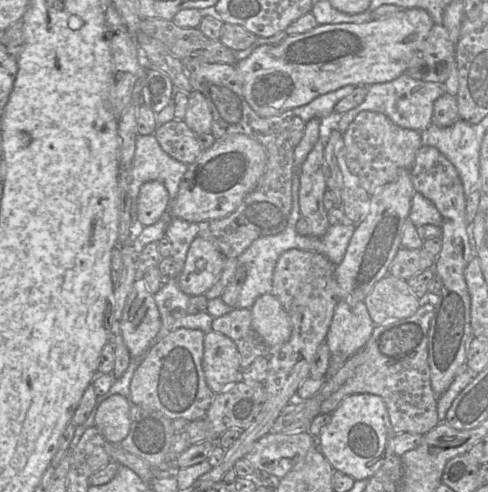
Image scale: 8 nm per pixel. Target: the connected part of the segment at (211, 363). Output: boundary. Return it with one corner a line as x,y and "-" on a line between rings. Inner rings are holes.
211,331
204,336
202,366
207,385
215,394
242,379
235,342
218,332

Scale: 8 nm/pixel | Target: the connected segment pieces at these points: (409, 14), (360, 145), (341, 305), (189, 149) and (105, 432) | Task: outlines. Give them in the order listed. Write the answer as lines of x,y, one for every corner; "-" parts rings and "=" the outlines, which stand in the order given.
403,8
391,17
361,24
319,24
280,43
259,46
234,66
245,100
259,116
268,118
346,85
371,86
400,77
433,25
428,12
421,8
=
374,111
360,112
342,134
342,140
348,168
369,195
377,193
400,174
409,172
422,146
420,132
402,128
384,114
=
339,300
325,339
331,354
326,379
364,347
374,326
363,301
=
173,119
158,125
154,135
168,155
188,165
193,163
203,151
197,134
183,120
=
116,394
101,402
95,412
95,427
111,443
119,444
130,431
131,402

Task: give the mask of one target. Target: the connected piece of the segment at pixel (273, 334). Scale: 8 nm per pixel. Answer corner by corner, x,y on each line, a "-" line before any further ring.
272,294
258,297
250,310
253,329
271,350
290,338
290,316

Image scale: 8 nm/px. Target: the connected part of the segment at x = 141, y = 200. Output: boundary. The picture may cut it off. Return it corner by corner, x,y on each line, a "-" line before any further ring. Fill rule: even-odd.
157,180
144,183
137,198
137,218
143,226
157,223
166,217
171,200
165,185

